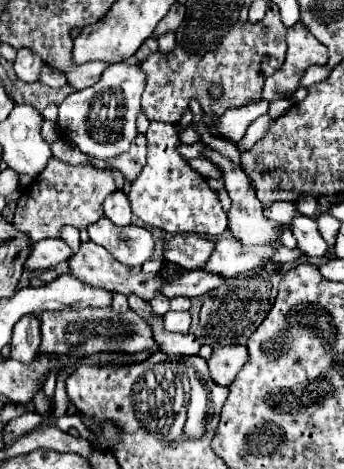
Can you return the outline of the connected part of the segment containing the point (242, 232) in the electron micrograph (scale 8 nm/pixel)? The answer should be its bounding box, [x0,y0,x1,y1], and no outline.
[202,148,290,246]

